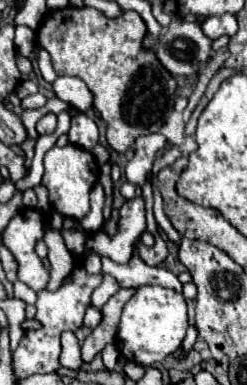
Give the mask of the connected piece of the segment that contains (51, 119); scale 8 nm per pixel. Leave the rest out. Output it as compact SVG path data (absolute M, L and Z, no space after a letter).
M45 114L39 122L37 122L37 132L39 134L53 134L57 128L57 116L55 114Z

